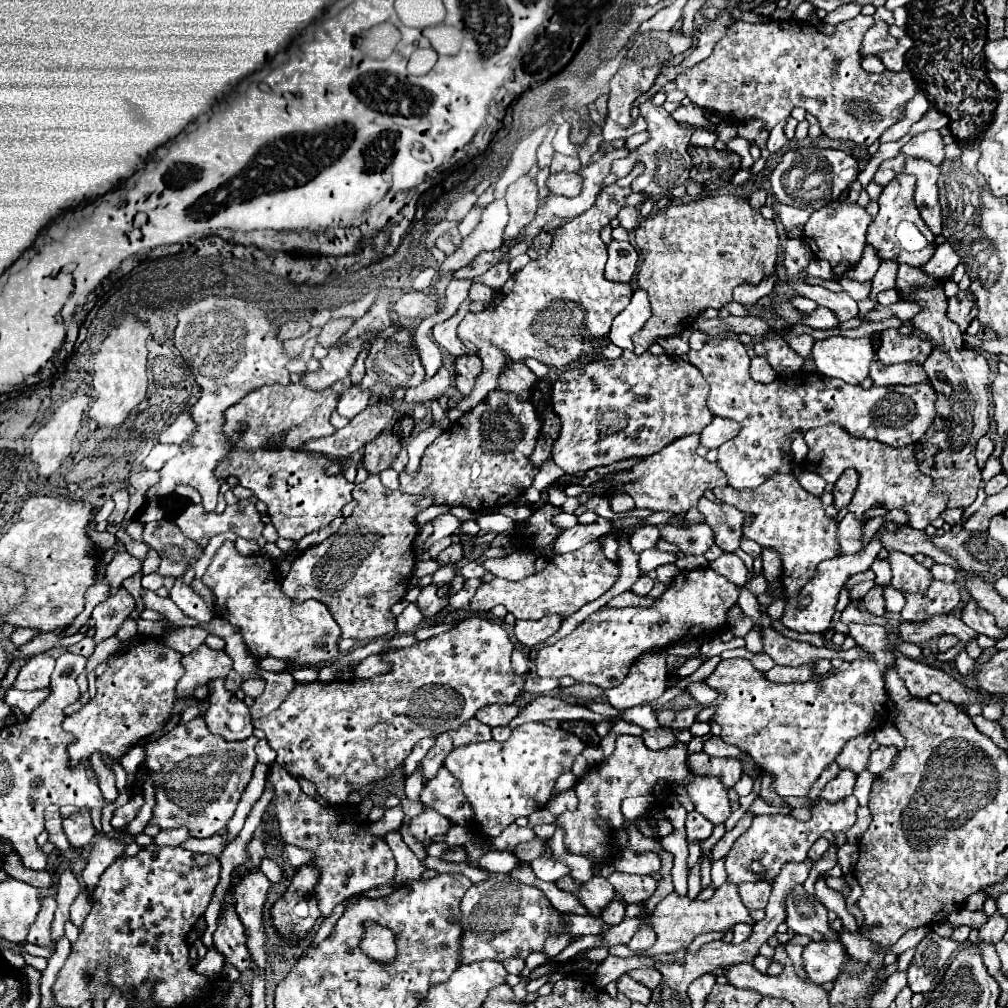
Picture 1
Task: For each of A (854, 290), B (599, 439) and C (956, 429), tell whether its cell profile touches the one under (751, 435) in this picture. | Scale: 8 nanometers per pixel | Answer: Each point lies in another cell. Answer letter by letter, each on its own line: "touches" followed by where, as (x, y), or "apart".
A: apart
B: touches (708, 387)
C: touches (934, 413)

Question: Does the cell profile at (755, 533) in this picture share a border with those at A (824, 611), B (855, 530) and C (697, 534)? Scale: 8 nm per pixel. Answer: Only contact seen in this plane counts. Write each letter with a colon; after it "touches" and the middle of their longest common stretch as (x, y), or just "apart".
A: touches (812, 577)
B: touches (837, 538)
C: apart

